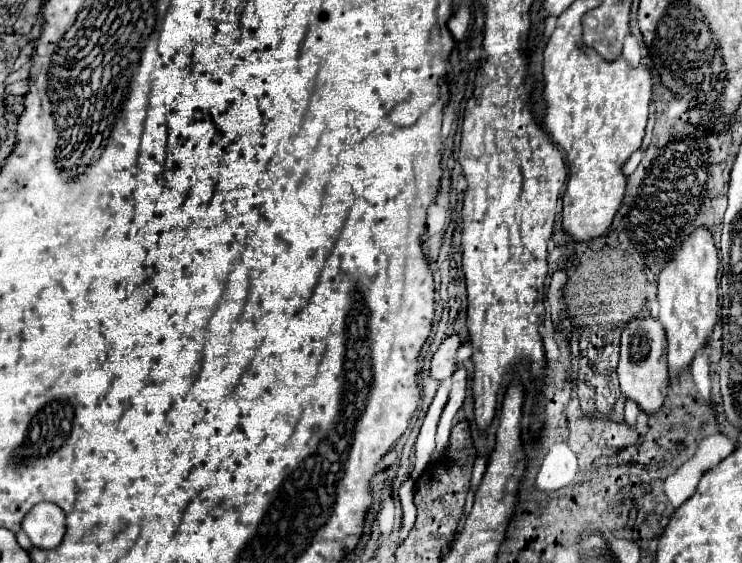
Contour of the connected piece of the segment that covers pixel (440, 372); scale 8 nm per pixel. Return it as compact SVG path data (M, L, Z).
M457 335L447 337L439 345L439 349L431 357L431 369L429 369L431 379L441 381L441 379L449 379L451 377L451 373L453 373L453 359L455 359L455 353L457 353L459 345L461 345L461 341L459 341Z

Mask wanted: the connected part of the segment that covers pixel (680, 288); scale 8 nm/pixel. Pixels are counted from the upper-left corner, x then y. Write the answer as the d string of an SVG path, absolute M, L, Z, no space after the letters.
M697 229L675 253L659 275L659 321L667 335L667 363L671 377L691 367L697 351L711 339L719 311L719 259L713 237L707 229Z

